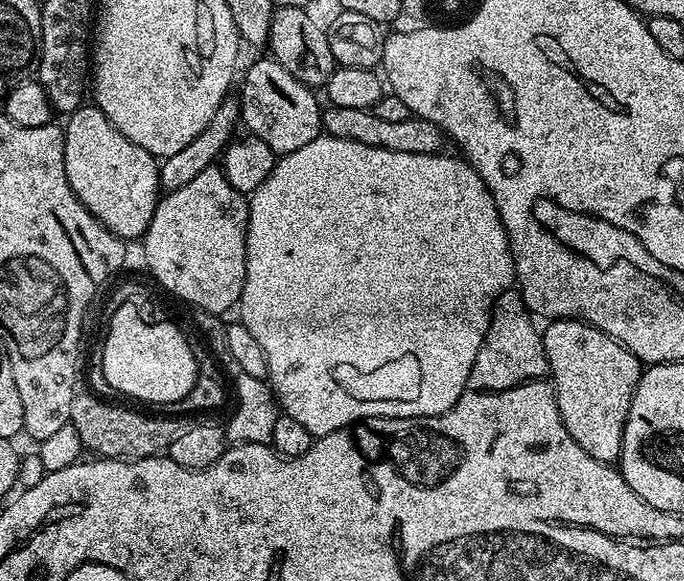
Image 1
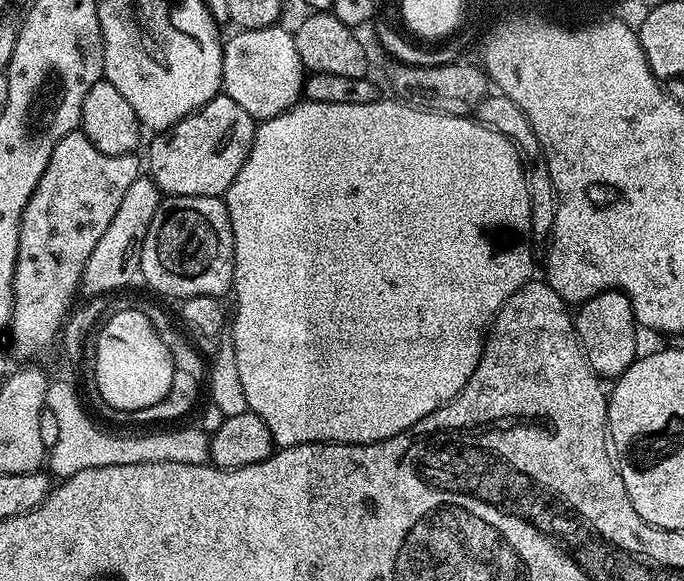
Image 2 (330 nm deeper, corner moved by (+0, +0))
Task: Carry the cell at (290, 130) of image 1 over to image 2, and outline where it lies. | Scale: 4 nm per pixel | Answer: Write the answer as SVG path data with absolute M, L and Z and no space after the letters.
M275 24L270 27L263 27L262 30L244 30L239 29L223 43L223 82L221 89L223 93L234 99L238 106L250 114L253 120L269 120L284 112L293 105L299 103L303 95L304 78L306 69L301 62L297 52L295 35Z

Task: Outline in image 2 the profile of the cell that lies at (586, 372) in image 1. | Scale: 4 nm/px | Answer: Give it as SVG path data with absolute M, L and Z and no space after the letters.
M600 292L594 298L579 305L574 316L576 335L584 345L584 353L590 366L601 378L621 376L638 359L636 352L636 316L630 306L630 298L624 292Z

